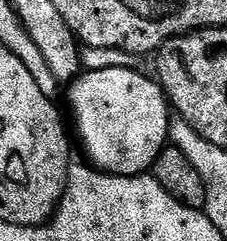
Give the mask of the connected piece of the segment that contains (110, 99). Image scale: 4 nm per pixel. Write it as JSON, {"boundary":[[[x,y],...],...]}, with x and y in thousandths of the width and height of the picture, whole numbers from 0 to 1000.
{"boundary":[[[511,261],[489,282],[410,282],[423,286],[410,303],[357,299],[348,349],[405,353],[405,369],[370,386],[370,452],[335,436],[317,469],[335,485],[370,469],[370,485],[335,502],[335,552],[370,598],[374,643],[405,651],[423,635],[419,697],[511,734],[608,734],[665,705],[696,643],[744,598],[749,440],[700,332],[652,324],[599,286],[546,282],[564,278]]]}

